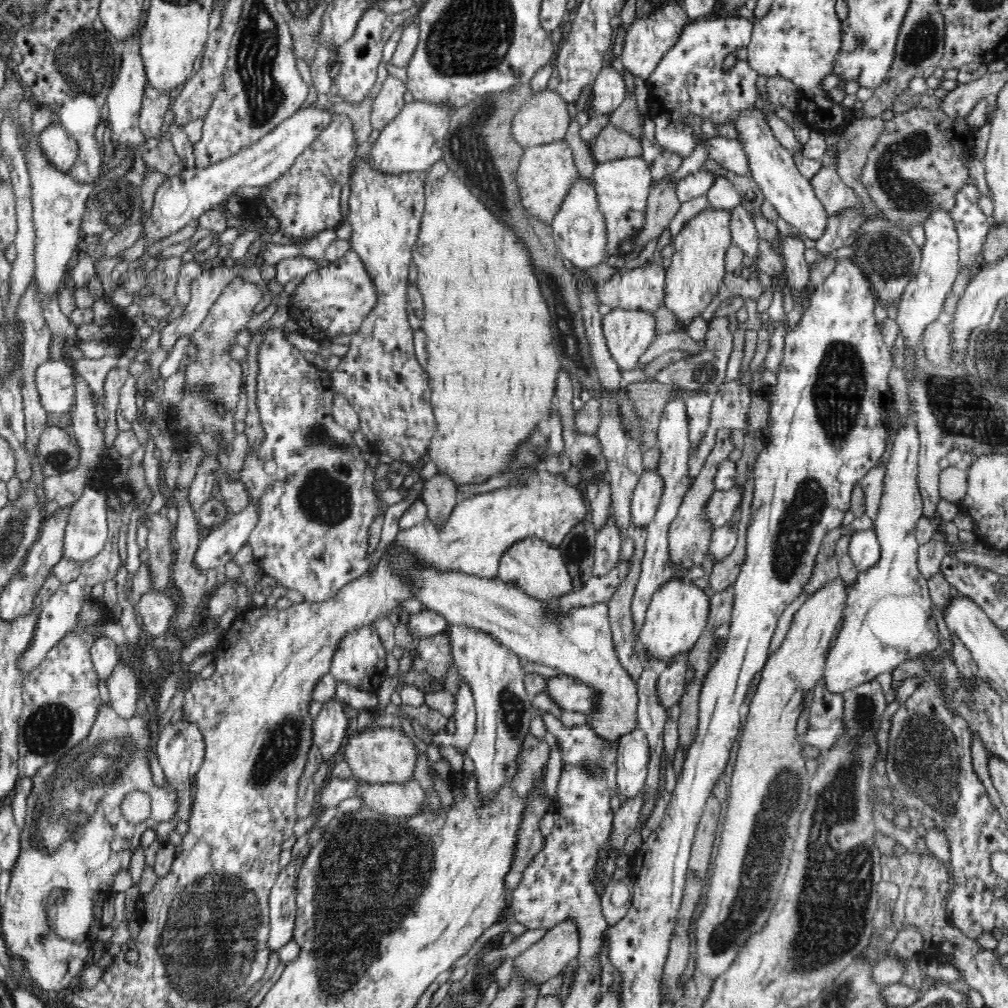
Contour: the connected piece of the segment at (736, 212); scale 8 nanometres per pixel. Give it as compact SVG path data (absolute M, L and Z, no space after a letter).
M741 204L733 208L730 216L731 243L738 246L744 255L759 258L758 242L760 238L752 219L752 213Z

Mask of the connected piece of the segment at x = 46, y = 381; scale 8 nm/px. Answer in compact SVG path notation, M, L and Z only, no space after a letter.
M48 359L36 368L38 396L46 412L69 413L75 400L75 376L64 360Z

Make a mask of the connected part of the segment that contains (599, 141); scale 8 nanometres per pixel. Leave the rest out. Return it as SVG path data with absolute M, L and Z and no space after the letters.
M611 123L590 143L590 148L597 163L643 156L641 141Z

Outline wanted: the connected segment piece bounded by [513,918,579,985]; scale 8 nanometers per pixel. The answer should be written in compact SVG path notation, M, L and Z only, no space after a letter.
M573 920L558 922L556 926L550 927L548 932L536 943L532 944L523 953L513 960L513 968L519 976L527 978L529 982L544 984L549 978L554 978L562 973L562 968L573 964L579 953L579 938L577 926Z

